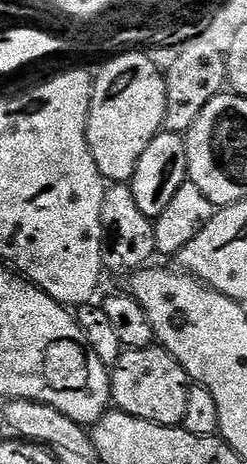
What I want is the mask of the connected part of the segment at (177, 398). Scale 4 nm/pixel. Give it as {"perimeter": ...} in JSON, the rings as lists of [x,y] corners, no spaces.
{"perimeter":[[[157,343],[123,351],[110,369],[110,399],[117,412],[148,423],[181,426],[191,388],[192,382],[184,367],[180,367],[177,359]]]}

